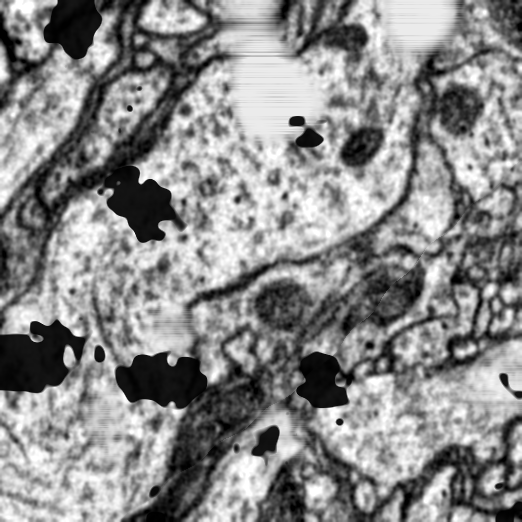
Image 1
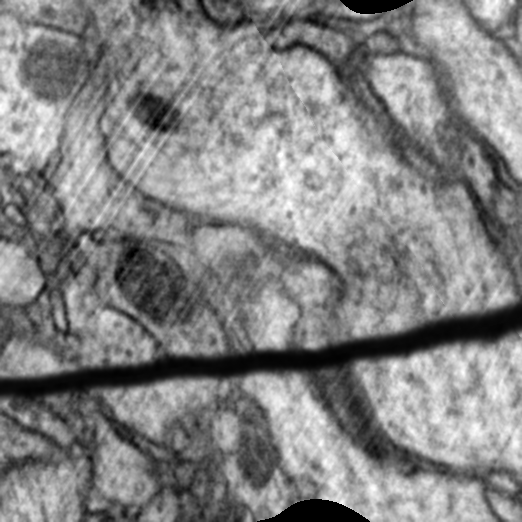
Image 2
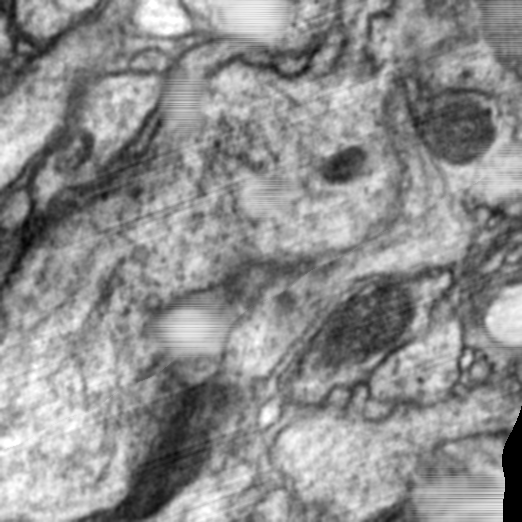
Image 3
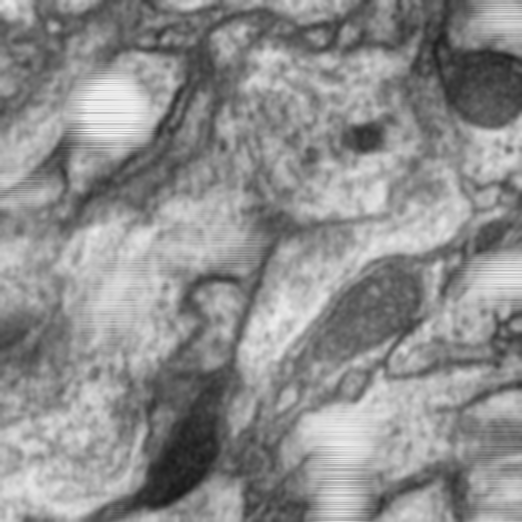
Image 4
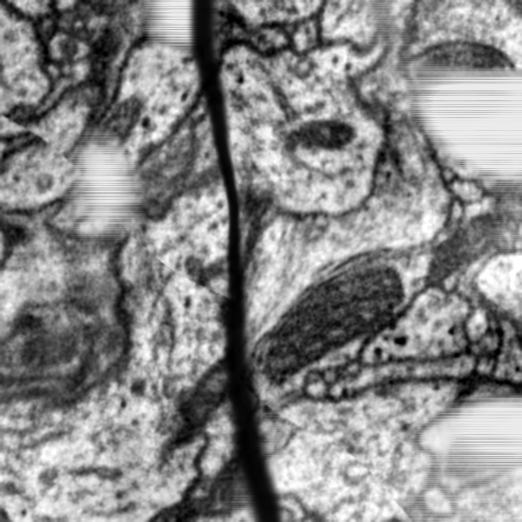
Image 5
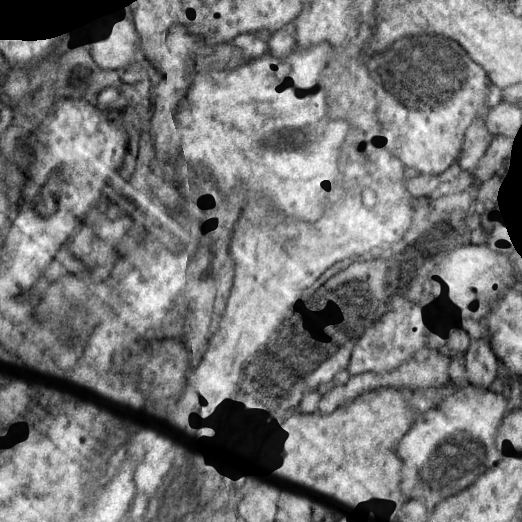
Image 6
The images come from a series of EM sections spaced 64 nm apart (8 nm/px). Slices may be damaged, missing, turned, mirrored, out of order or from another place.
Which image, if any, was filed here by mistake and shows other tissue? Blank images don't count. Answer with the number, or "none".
none

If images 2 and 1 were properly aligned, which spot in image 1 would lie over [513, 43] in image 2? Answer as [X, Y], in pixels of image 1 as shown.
[10, 74]

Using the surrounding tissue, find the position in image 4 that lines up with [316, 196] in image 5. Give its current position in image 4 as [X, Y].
[333, 201]

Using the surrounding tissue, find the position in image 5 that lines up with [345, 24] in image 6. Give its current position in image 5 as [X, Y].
[372, 27]

